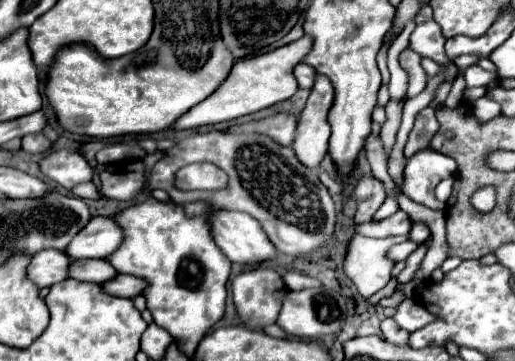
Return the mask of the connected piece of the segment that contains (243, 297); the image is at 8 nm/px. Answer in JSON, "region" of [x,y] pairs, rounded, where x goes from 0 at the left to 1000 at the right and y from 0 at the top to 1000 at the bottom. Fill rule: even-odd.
{"region":[[[513,734],[470,751],[450,773],[458,861],[485,911],[509,911],[536,889],[555,817],[548,767]]]}

